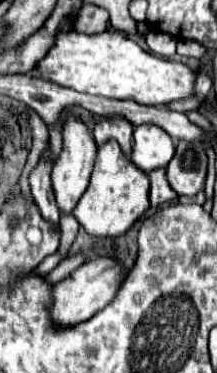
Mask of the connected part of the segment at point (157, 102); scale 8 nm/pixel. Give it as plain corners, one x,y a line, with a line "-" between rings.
78,31
60,33
56,45
50,49
50,55
44,57
36,69
46,81
80,93
108,99
130,99
154,107
192,97
198,79
198,73
192,71
186,63
150,55
126,35
112,31
98,35
82,35

